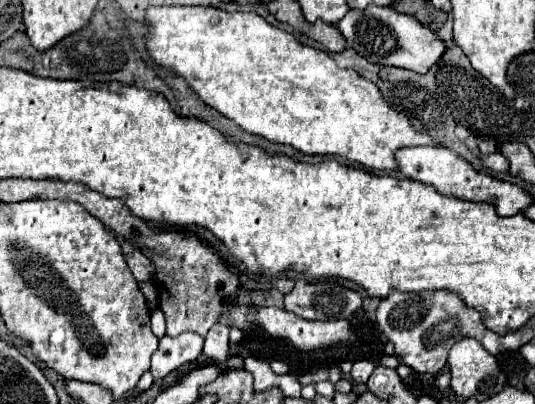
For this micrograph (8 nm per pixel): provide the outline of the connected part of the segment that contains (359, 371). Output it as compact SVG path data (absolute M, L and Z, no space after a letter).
M356 360L352 366L352 380L354 382L366 382L374 370L374 362L370 360Z

